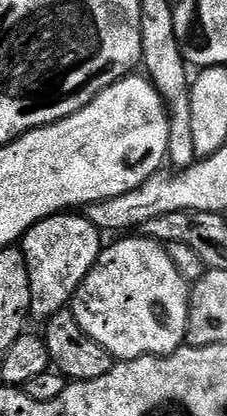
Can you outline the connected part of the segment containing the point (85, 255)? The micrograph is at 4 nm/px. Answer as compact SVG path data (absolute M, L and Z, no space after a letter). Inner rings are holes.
M75 214L47 216L29 229L21 238L23 261L27 265L27 282L30 288L29 312L33 317L50 318L70 305L75 291L91 268L99 260L101 251L100 233Z

